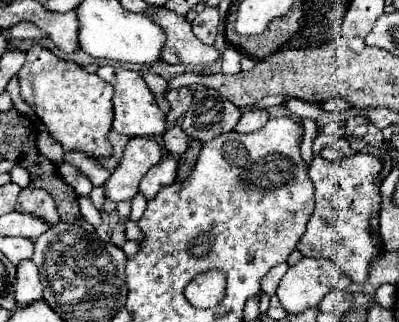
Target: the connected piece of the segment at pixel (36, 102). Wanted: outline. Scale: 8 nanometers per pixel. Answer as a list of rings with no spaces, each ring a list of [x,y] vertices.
[[[42,45],[26,51],[26,63],[18,73],[20,95],[44,121],[48,133],[62,143],[64,151],[80,149],[92,157],[108,157],[112,153],[106,135],[112,127],[114,89],[98,75],[90,75],[82,65],[56,57]]]

